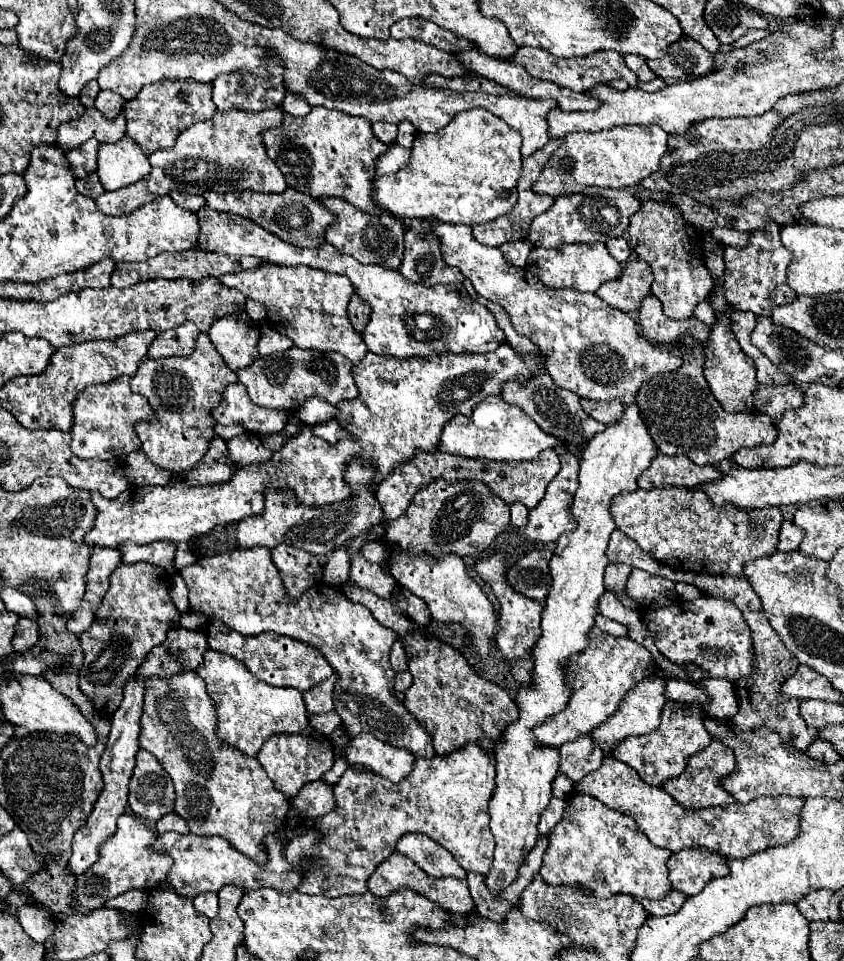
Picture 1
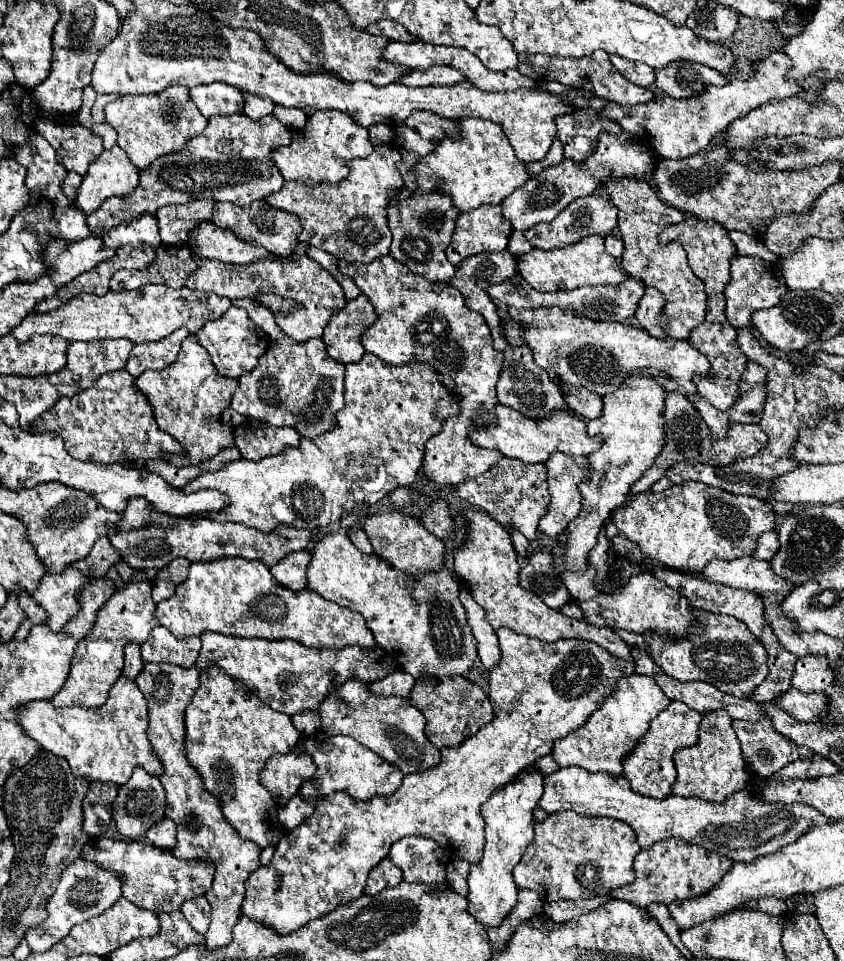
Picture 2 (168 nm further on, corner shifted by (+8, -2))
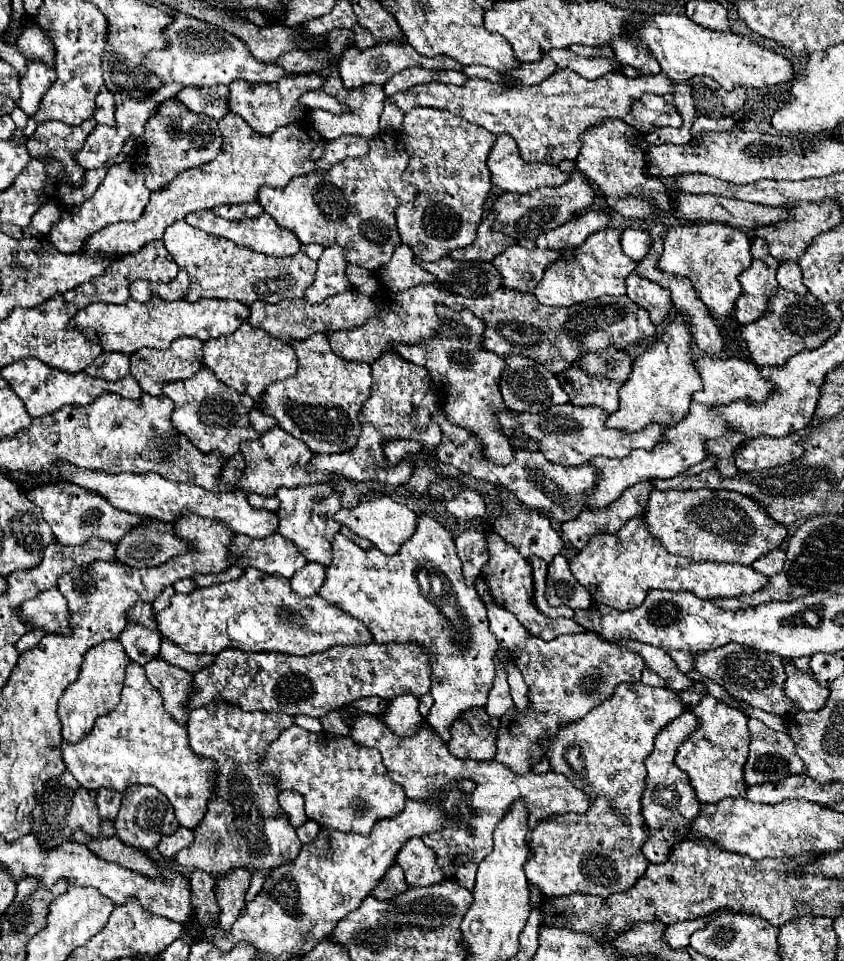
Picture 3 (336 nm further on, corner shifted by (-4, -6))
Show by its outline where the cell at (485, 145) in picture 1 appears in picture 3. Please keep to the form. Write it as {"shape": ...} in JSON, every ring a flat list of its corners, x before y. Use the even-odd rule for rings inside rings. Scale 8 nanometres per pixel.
{"shape":[[502,133,496,137,488,157,488,169,492,185,504,193,530,193,538,187,552,187,568,179,566,173,560,173,558,167,548,163,526,163,520,157,516,141]]}

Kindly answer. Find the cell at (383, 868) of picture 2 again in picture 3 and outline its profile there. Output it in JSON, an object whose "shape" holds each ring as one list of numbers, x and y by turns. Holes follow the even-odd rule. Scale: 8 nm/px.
{"shape":[[392,865,384,879,380,881,380,885,376,887,376,891,372,891,372,897,380,899,380,901,386,901,386,899,392,899,396,895,400,895,404,889,408,889,406,885,406,879,404,879,404,871,400,865]]}

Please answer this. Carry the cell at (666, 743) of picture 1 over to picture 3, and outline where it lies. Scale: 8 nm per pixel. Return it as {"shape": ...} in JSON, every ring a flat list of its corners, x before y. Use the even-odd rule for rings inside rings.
{"shape":[[684,709,680,717,676,717,672,723,668,723,654,741,654,751,646,759,646,789,642,793,642,815,646,821,646,827,650,831,648,841,642,847,642,853,646,855,648,861,652,863,662,863,664,857,668,857,668,851,680,843,684,833,690,829,690,821,698,815,700,811,700,801,694,795,694,789,688,781,688,775,674,763,674,757,678,753,678,747,690,737,700,727,700,719,690,711]]}

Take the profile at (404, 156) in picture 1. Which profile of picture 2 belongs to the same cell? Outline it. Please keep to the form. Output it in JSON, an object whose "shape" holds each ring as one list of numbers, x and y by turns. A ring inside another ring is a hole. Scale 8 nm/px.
{"shape":[[382,143,380,147,374,147,372,155,354,159,348,165,350,173,344,181,340,181,340,185,316,183,310,187,304,181,286,181,280,191,264,197,264,201,276,209,298,215,302,225,302,233,298,235,300,243,324,249,346,263,370,263,382,255,388,255,388,247,392,243,386,205,390,193,402,187,402,177,396,169,398,161,398,149]]}

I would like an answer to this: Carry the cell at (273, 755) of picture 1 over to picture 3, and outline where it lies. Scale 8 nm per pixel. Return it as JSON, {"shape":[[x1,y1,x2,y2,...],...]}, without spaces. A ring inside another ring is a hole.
{"shape":[[280,791,278,801,280,801,280,807,286,811,292,827,300,827,308,821,304,811,304,797,298,791]]}

